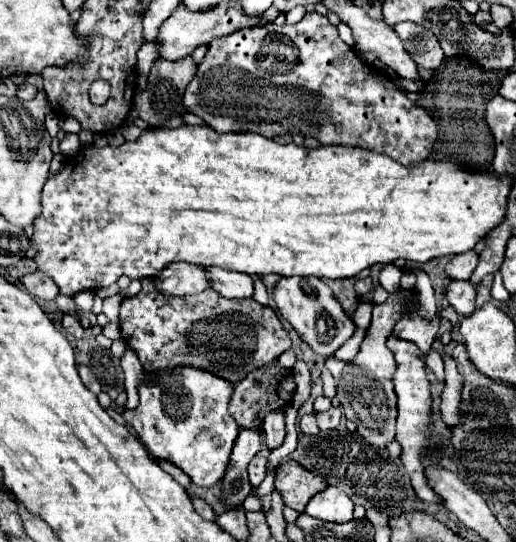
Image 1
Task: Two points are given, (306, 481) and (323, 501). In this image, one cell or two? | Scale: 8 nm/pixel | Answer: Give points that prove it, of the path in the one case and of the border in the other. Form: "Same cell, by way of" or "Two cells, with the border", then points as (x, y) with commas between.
Two cells, with the border (305, 513), (305, 509), (308, 505), (308, 502), (310, 502), (310, 500), (316, 494), (318, 494), (318, 492), (323, 492), (330, 484)

